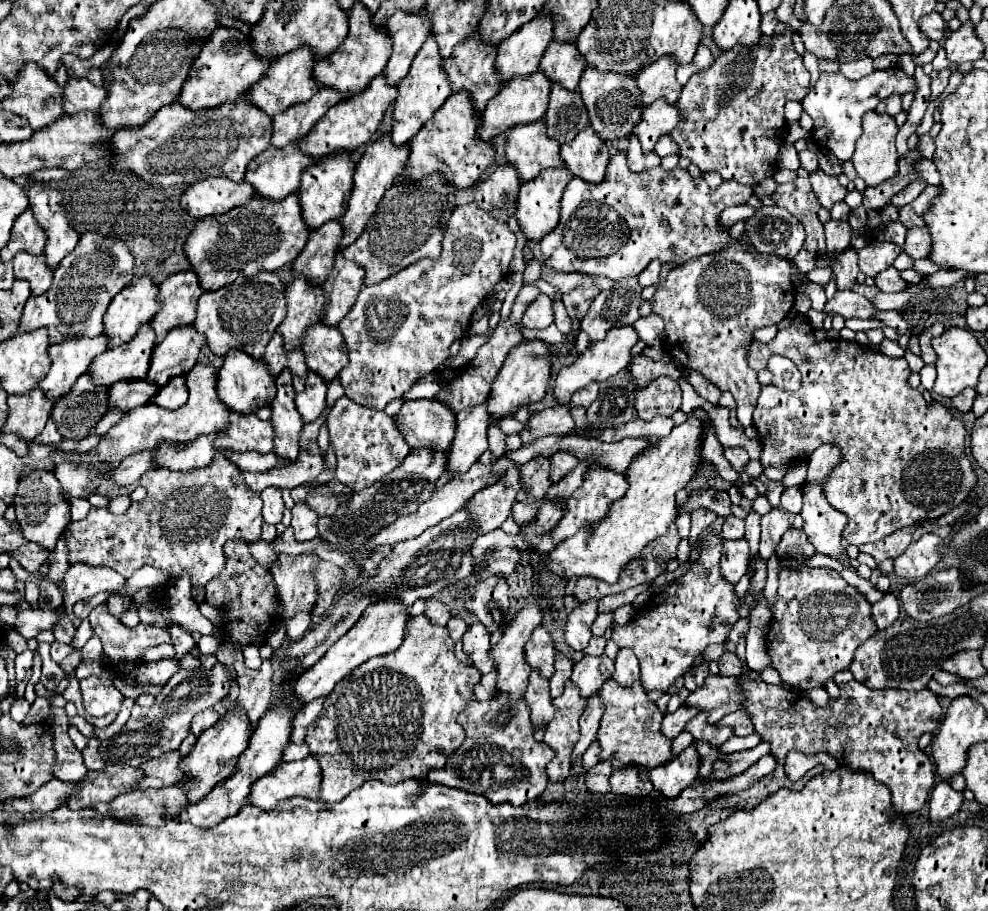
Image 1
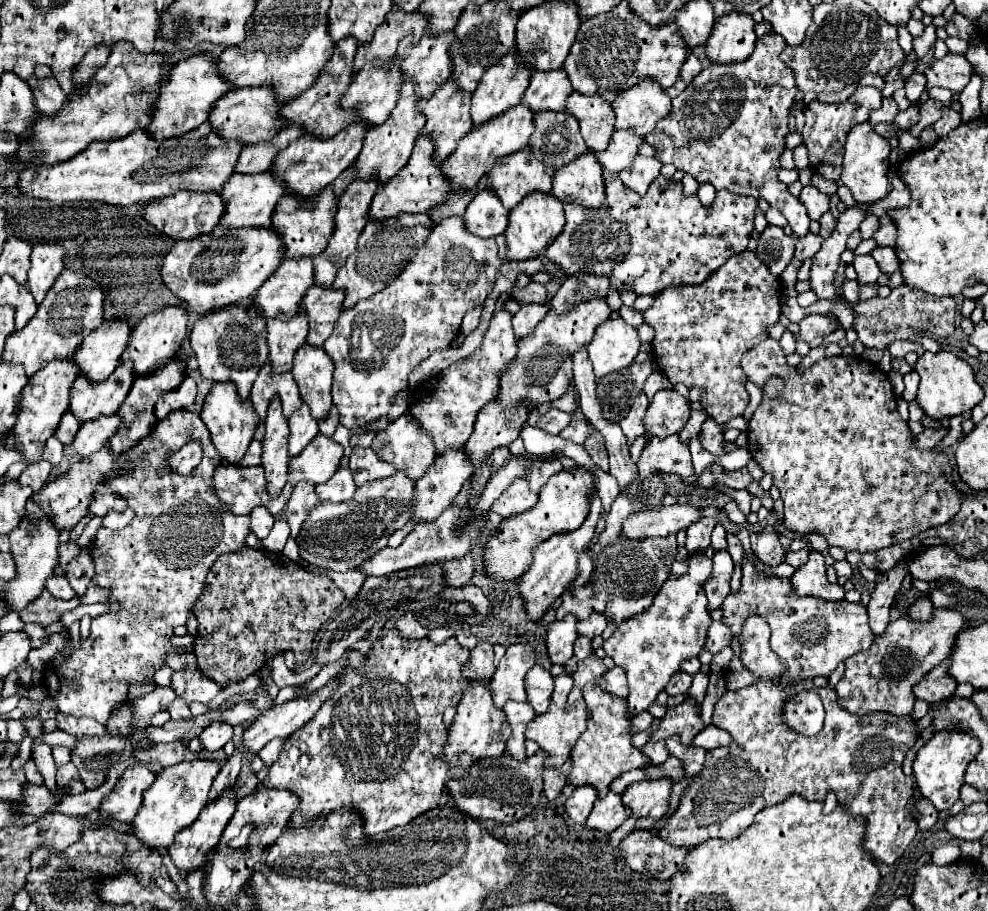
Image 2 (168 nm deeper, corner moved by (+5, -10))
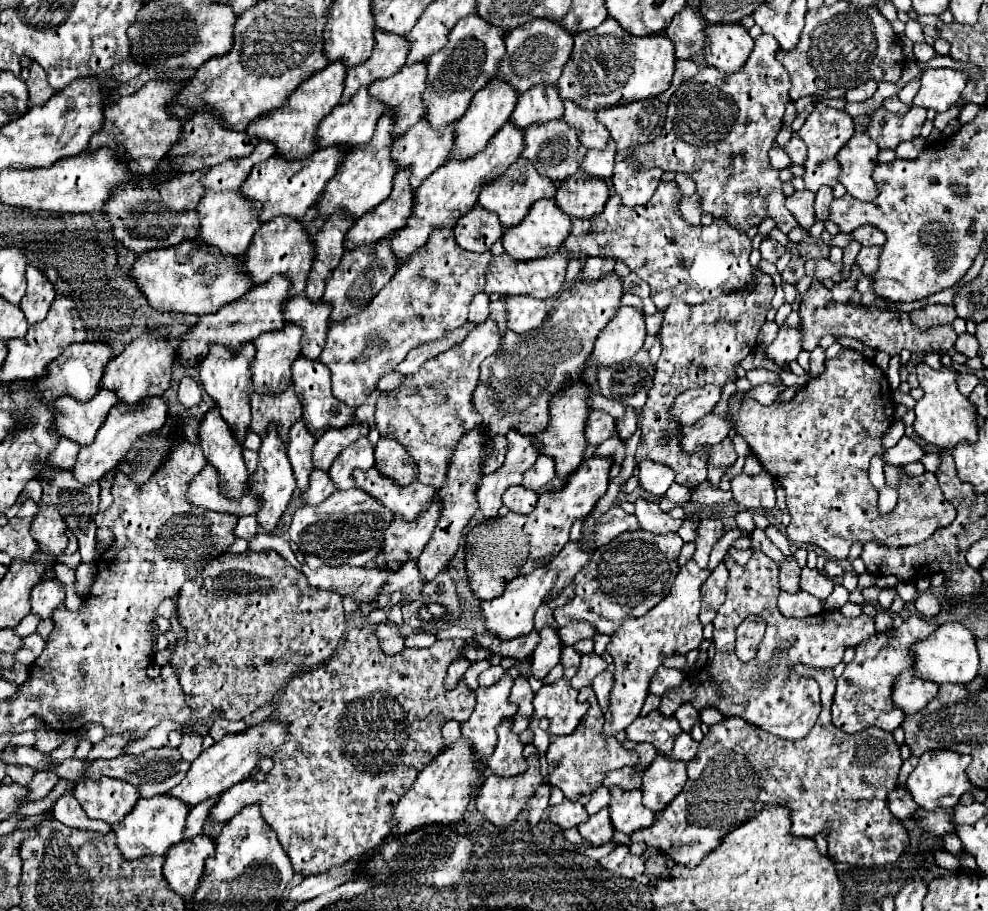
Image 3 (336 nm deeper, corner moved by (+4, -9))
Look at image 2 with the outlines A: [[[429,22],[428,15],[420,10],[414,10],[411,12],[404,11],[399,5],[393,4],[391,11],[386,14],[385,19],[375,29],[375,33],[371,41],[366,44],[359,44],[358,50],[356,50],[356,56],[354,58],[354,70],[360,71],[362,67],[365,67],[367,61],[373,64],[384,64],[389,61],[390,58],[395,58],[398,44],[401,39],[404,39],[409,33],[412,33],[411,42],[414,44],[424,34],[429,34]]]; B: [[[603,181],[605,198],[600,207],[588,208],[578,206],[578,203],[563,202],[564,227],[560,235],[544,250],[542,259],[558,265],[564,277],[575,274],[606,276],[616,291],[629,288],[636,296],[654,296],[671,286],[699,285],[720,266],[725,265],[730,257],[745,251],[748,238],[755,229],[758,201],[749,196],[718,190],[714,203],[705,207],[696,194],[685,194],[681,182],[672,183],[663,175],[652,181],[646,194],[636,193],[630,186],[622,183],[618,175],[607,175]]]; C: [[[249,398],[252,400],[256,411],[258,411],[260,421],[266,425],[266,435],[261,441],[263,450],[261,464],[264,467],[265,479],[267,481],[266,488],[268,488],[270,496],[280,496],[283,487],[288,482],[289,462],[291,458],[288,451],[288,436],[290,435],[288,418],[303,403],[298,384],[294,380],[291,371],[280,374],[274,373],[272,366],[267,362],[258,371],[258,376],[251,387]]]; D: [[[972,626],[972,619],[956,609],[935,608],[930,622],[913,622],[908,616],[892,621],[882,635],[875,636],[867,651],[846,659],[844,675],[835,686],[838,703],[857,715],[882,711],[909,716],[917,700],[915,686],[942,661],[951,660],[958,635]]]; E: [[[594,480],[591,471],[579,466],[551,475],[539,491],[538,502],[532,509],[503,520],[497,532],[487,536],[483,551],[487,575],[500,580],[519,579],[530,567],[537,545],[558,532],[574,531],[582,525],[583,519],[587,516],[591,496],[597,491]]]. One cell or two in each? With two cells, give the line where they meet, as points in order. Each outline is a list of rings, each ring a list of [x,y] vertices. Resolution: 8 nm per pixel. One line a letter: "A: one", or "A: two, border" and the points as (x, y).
A: one
B: one
C: two, border (287, 418), (282, 413), (279, 397), (275, 394), (269, 401), (264, 421)
D: one
E: one

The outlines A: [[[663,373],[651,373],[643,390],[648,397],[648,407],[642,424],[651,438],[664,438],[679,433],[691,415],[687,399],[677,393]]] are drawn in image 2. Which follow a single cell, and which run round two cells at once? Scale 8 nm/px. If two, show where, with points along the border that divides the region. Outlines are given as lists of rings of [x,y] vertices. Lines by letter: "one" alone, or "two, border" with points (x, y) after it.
A: two, border (672, 388), (661, 388), (649, 402)

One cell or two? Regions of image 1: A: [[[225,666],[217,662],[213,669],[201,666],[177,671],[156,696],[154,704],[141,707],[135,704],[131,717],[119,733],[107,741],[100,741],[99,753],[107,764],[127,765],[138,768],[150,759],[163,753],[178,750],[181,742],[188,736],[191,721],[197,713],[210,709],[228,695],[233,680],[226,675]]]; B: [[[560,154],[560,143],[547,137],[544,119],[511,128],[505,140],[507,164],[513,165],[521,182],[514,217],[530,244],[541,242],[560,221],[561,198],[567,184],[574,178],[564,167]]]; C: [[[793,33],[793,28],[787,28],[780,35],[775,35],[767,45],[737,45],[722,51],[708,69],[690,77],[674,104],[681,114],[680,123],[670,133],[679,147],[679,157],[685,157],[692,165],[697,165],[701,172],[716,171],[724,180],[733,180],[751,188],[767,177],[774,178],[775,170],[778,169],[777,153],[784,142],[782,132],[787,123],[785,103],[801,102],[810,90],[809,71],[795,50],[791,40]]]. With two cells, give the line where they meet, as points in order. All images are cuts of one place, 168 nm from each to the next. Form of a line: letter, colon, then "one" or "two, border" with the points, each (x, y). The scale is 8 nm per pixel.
A: one
B: two, border (563, 167), (544, 168), (531, 180), (524, 181), (521, 184)
C: one

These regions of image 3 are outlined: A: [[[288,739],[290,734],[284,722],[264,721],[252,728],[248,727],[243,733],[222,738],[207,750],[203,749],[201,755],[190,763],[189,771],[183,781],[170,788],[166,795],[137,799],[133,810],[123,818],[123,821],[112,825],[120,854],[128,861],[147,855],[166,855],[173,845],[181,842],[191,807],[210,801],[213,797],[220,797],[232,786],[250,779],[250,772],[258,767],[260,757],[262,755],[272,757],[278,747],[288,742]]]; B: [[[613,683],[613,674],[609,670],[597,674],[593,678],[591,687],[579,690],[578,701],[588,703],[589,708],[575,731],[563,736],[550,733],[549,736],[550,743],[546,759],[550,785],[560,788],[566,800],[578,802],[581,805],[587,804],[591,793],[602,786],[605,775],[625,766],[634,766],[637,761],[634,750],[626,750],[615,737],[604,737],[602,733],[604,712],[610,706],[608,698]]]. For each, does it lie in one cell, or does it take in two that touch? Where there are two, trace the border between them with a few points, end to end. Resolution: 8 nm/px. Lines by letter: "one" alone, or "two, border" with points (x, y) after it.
A: two, border (166, 795), (177, 798), (190, 807)
B: two, border (589, 687), (593, 690), (598, 708), (603, 713)

